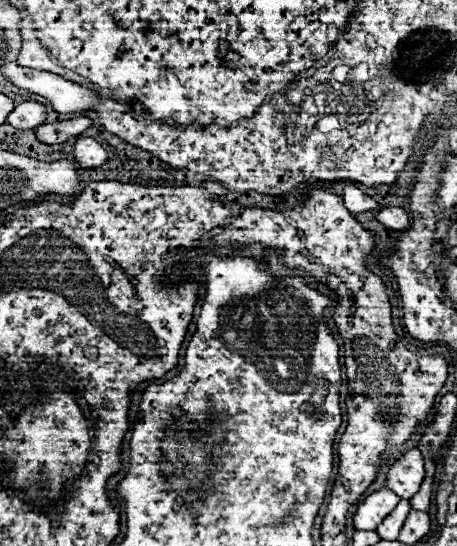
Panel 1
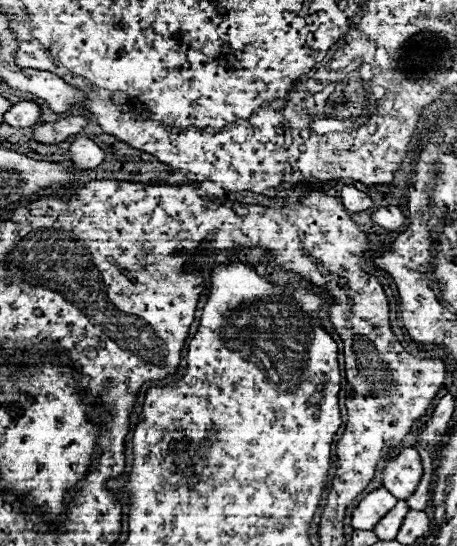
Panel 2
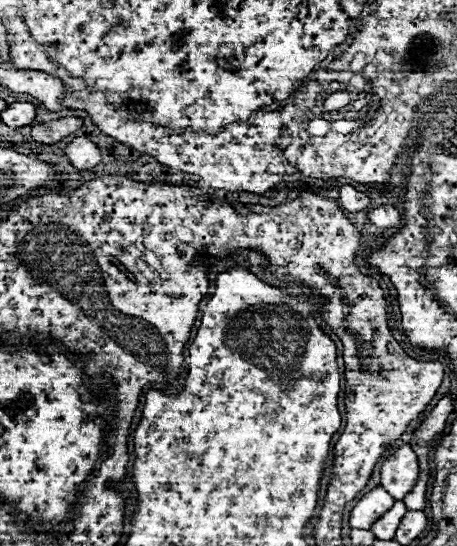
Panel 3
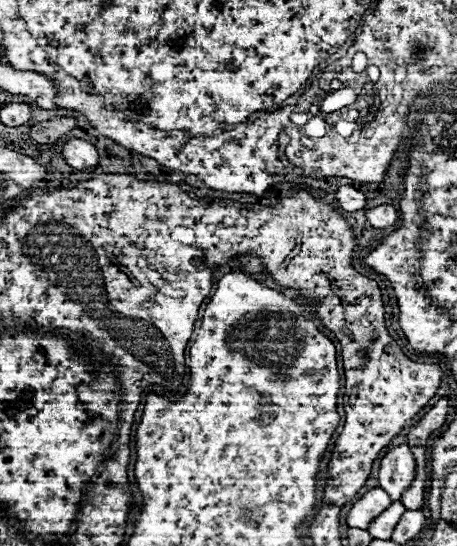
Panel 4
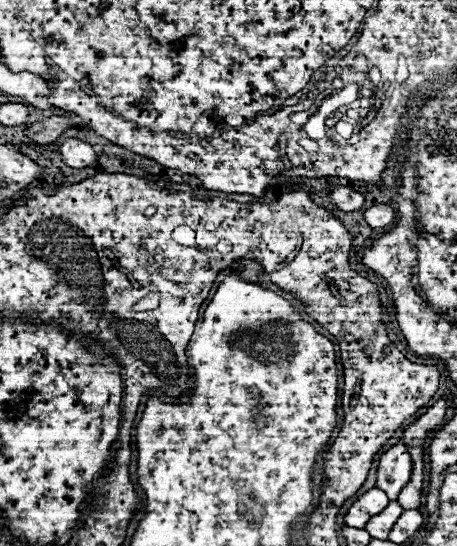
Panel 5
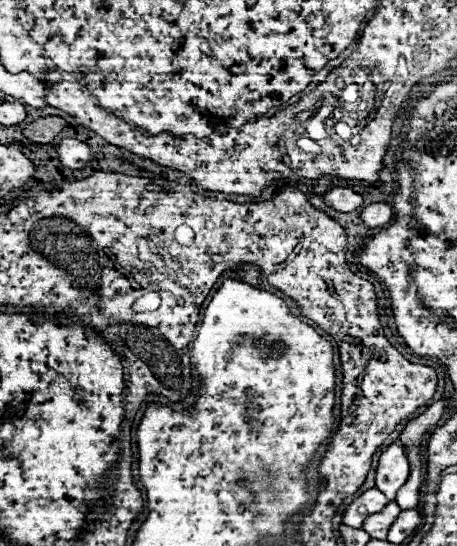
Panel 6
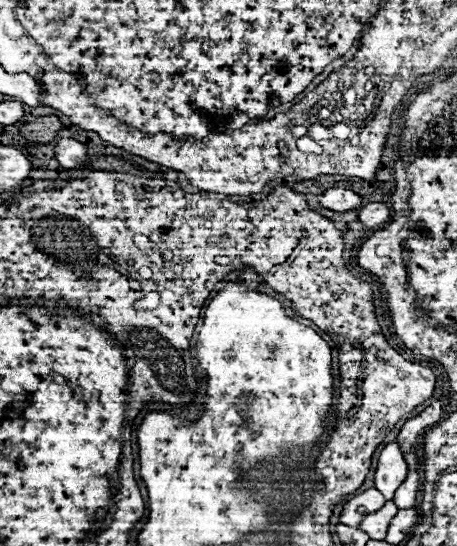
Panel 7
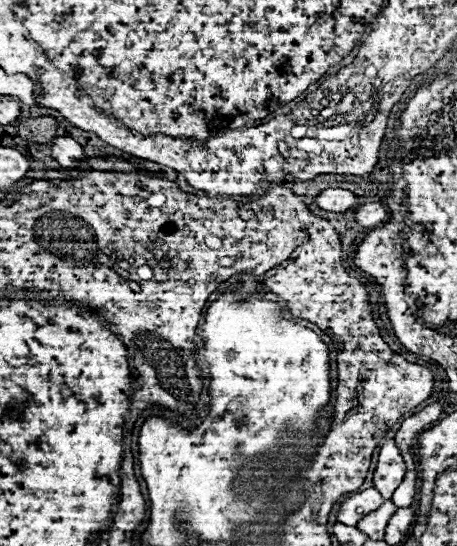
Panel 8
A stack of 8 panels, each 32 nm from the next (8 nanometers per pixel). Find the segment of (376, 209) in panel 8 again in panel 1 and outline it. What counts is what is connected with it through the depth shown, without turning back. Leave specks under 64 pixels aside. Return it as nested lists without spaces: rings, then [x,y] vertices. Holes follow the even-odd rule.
[[[388,206],[388,208],[378,210],[376,220],[382,222],[388,230],[408,230],[410,222],[412,222],[408,212],[400,206]]]

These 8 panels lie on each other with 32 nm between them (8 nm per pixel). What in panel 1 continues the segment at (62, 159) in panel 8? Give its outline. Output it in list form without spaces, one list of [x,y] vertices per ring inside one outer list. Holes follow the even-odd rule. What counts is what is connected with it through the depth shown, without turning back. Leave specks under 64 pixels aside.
[[[80,138],[74,146],[74,160],[82,168],[96,168],[108,160],[108,152],[94,138]]]

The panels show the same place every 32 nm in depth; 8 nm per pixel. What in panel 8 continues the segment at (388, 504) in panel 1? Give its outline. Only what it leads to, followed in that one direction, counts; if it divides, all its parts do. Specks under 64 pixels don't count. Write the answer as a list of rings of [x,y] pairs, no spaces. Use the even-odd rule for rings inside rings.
[[[368,488],[364,492],[358,492],[352,498],[342,502],[338,522],[346,524],[346,526],[356,526],[366,514],[378,510],[382,506],[382,502],[384,502],[384,498],[380,496],[380,492],[376,488]]]

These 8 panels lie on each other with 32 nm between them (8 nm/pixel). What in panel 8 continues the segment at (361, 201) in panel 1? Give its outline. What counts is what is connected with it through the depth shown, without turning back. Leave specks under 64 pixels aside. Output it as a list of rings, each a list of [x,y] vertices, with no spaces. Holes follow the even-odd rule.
[[[328,188],[316,196],[316,204],[328,212],[346,212],[358,206],[358,196],[344,188]]]

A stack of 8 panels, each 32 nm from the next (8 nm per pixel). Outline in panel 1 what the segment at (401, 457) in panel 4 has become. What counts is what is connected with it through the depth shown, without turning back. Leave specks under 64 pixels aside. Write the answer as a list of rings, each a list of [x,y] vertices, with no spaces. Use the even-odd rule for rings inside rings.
[[[408,450],[398,462],[394,462],[388,470],[388,488],[408,500],[414,492],[420,490],[424,480],[424,460],[418,450]]]

